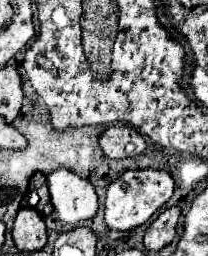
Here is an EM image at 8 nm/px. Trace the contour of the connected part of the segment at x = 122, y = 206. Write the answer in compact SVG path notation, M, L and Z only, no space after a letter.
M143 169L143 171L125 171L117 181L113 181L105 195L105 225L109 229L127 231L143 225L171 195L173 195L173 177L165 171Z

